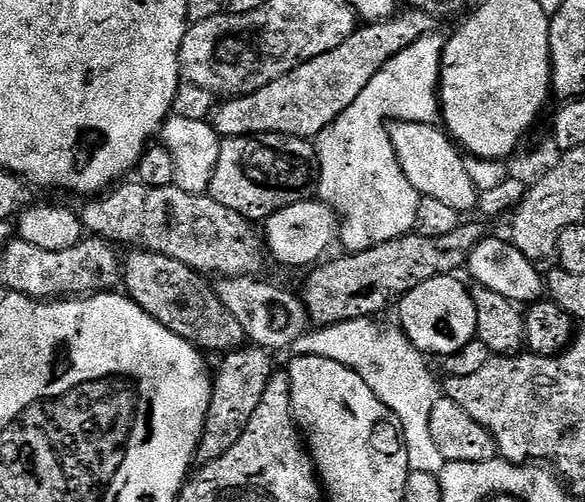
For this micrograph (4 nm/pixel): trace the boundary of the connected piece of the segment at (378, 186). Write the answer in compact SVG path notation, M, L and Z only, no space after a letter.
M433 33L402 49L402 53L386 61L386 65L374 77L374 81L370 81L370 85L366 85L366 89L358 93L358 101L354 101L354 105L350 105L346 113L339 115L314 140L320 158L318 195L340 218L338 239L341 244L344 242L345 252L365 251L377 247L386 241L409 234L416 226L416 214L422 197L416 192L414 185L410 185L406 173L402 173L402 165L392 144L389 124L386 125L384 122L392 119L391 121L402 123L435 124L441 118L440 64L444 62L445 42L445 36Z

